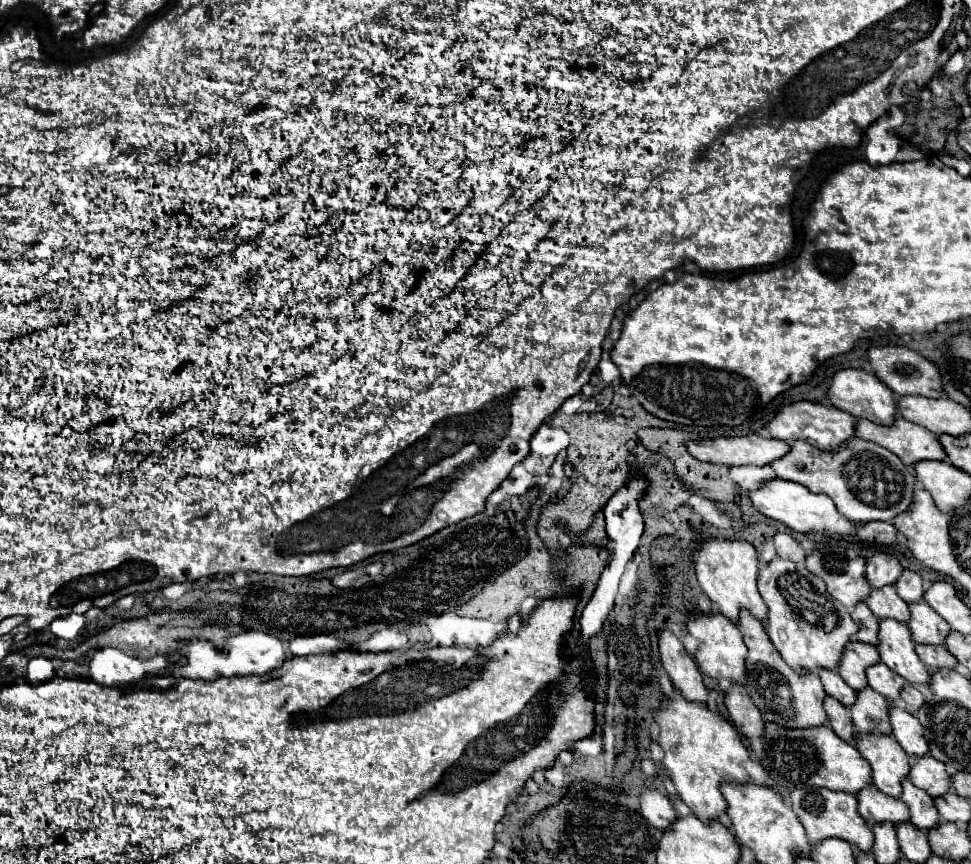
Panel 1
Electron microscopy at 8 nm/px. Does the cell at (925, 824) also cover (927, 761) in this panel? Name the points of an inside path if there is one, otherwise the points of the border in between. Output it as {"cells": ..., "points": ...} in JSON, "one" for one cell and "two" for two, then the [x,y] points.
{"cells":"two","points":[[908,777],[917,788],[922,788],[930,797],[934,797]]}

